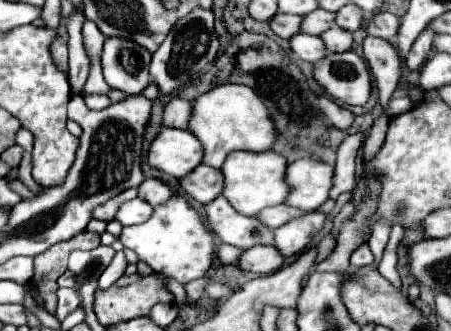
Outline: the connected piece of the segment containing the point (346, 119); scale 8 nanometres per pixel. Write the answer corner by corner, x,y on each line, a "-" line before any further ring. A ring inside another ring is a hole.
321,97
319,107
321,107
321,113
329,119
329,123
335,125
335,127
341,129
341,131
349,129
349,127
353,125
353,121
355,121
355,115
353,115
351,111
345,111
343,107
339,107
337,103
333,103
333,101
327,99
327,97

